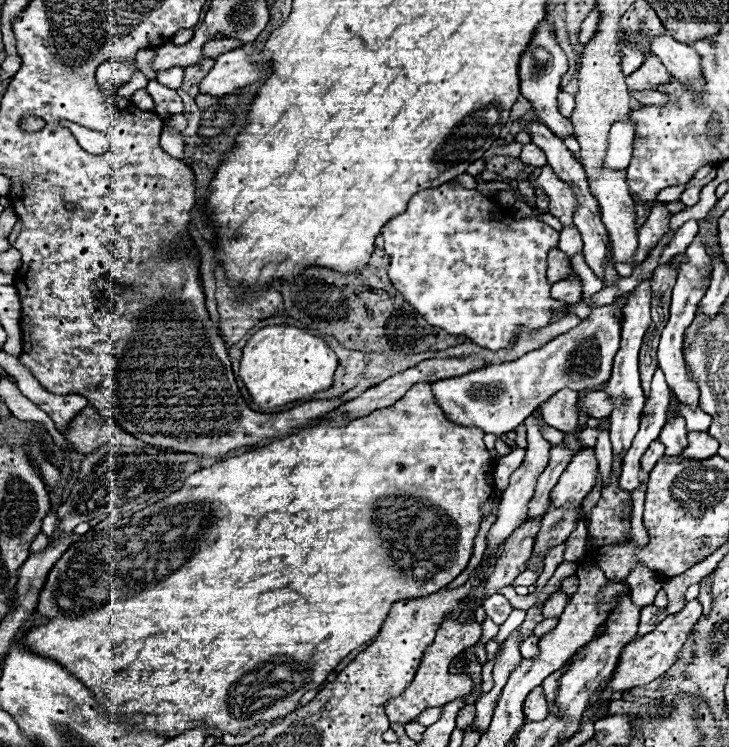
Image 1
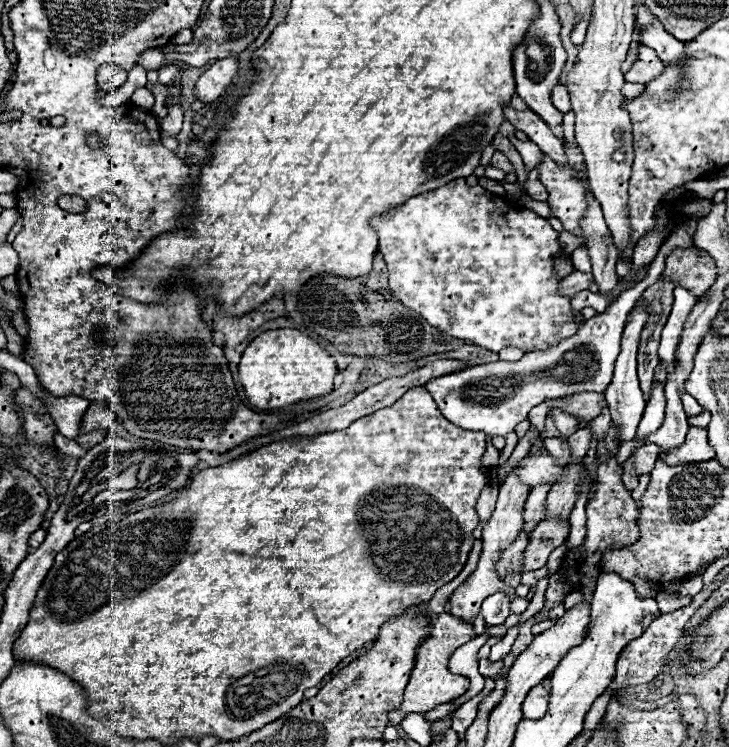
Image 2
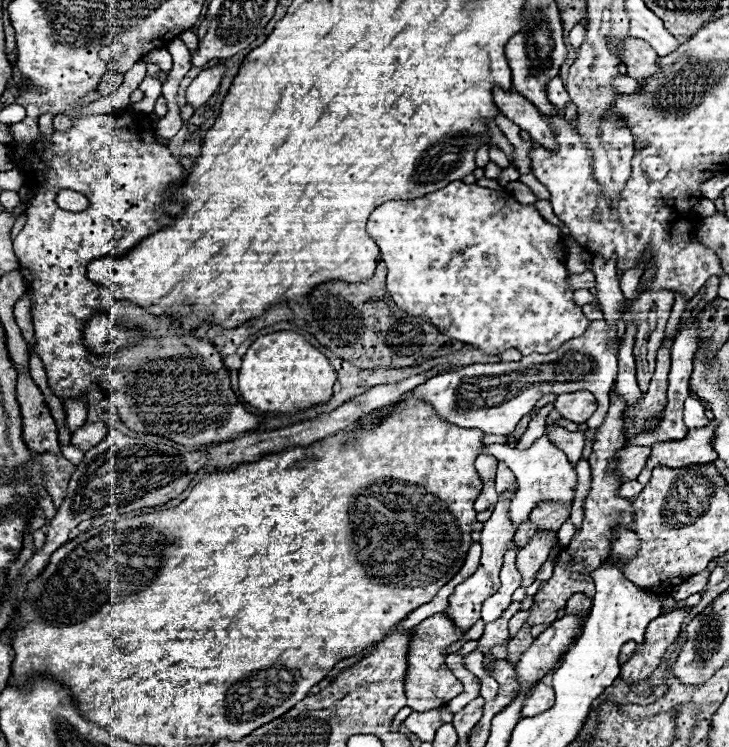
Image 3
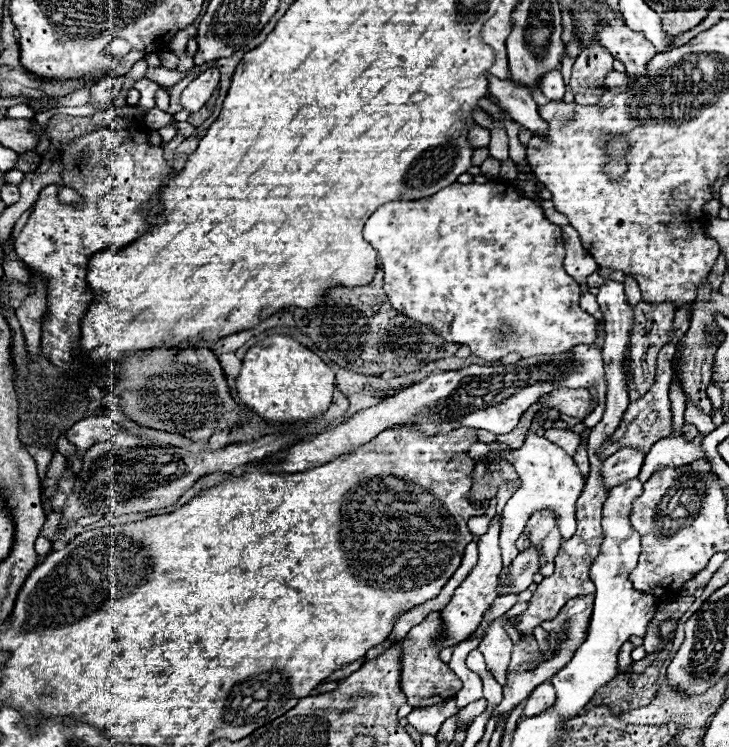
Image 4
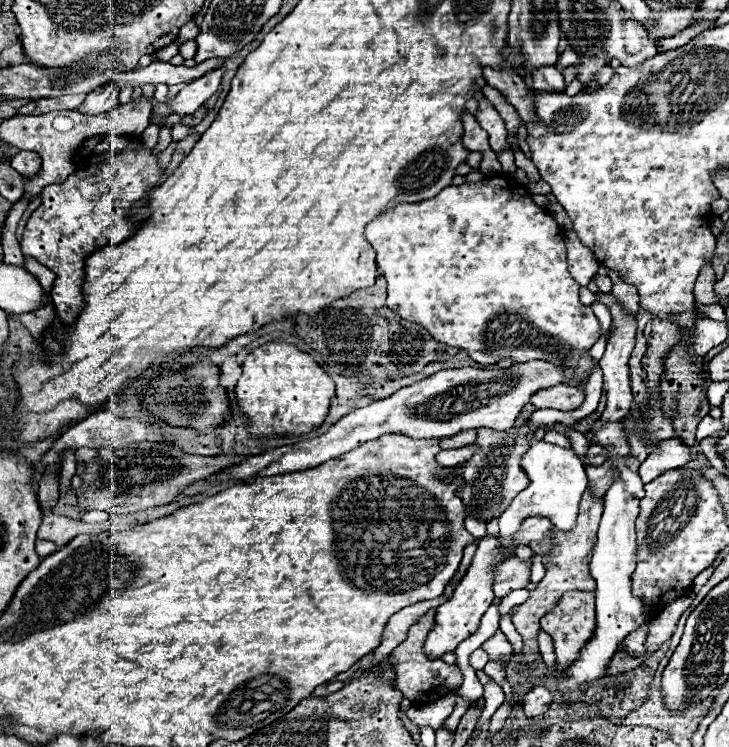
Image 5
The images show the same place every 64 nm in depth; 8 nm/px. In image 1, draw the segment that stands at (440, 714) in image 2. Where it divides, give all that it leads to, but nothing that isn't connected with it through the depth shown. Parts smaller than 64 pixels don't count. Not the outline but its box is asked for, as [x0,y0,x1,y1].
[414,708,442,726]

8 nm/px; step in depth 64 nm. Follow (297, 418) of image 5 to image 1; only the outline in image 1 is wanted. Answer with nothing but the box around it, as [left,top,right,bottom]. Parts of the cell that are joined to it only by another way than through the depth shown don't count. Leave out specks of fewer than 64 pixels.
[240,324,338,408]

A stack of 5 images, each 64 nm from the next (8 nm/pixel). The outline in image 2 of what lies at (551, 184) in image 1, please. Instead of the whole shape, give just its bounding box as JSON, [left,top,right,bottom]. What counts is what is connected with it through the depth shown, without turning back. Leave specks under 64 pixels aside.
[538,156,586,238]

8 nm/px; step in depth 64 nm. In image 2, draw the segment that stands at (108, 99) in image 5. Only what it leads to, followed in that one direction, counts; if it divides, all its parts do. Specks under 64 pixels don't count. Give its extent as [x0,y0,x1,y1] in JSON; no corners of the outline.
[98,64,128,92]

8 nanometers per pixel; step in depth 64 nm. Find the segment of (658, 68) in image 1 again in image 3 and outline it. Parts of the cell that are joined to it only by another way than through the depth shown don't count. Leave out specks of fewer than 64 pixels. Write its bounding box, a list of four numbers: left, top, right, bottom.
[622,38,658,80]

